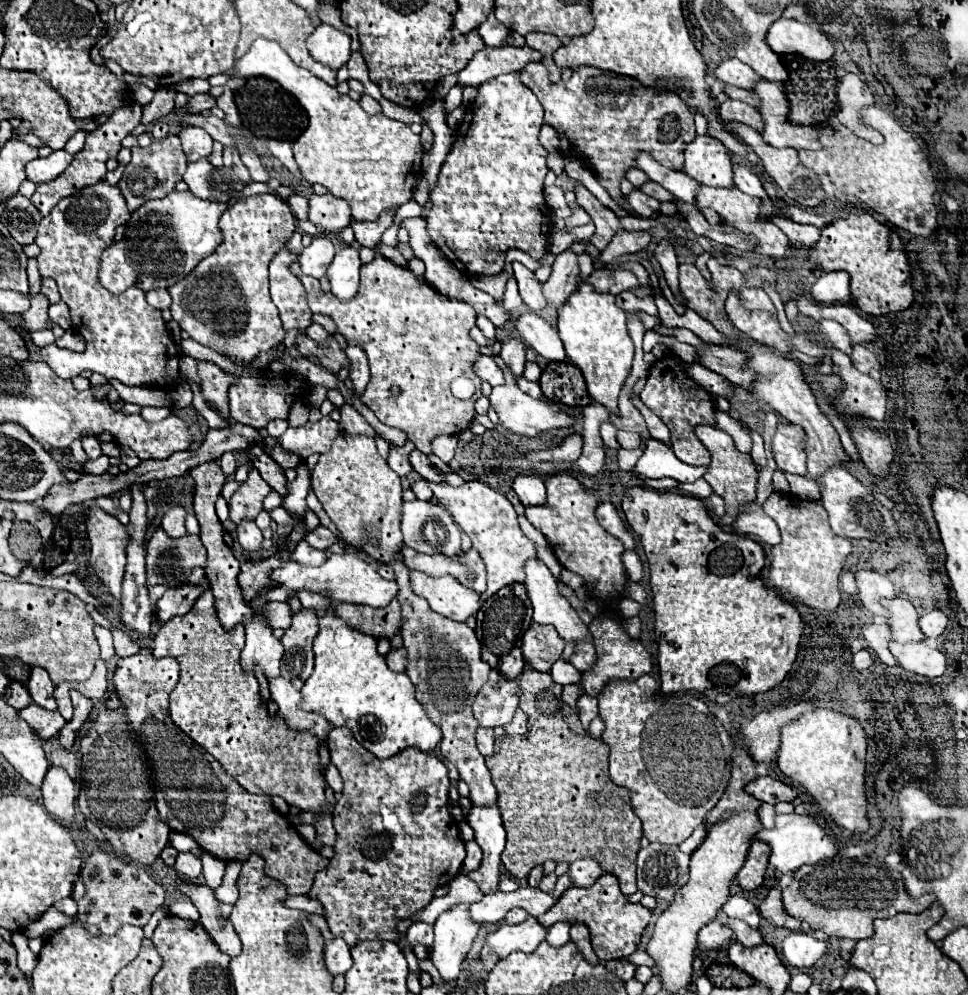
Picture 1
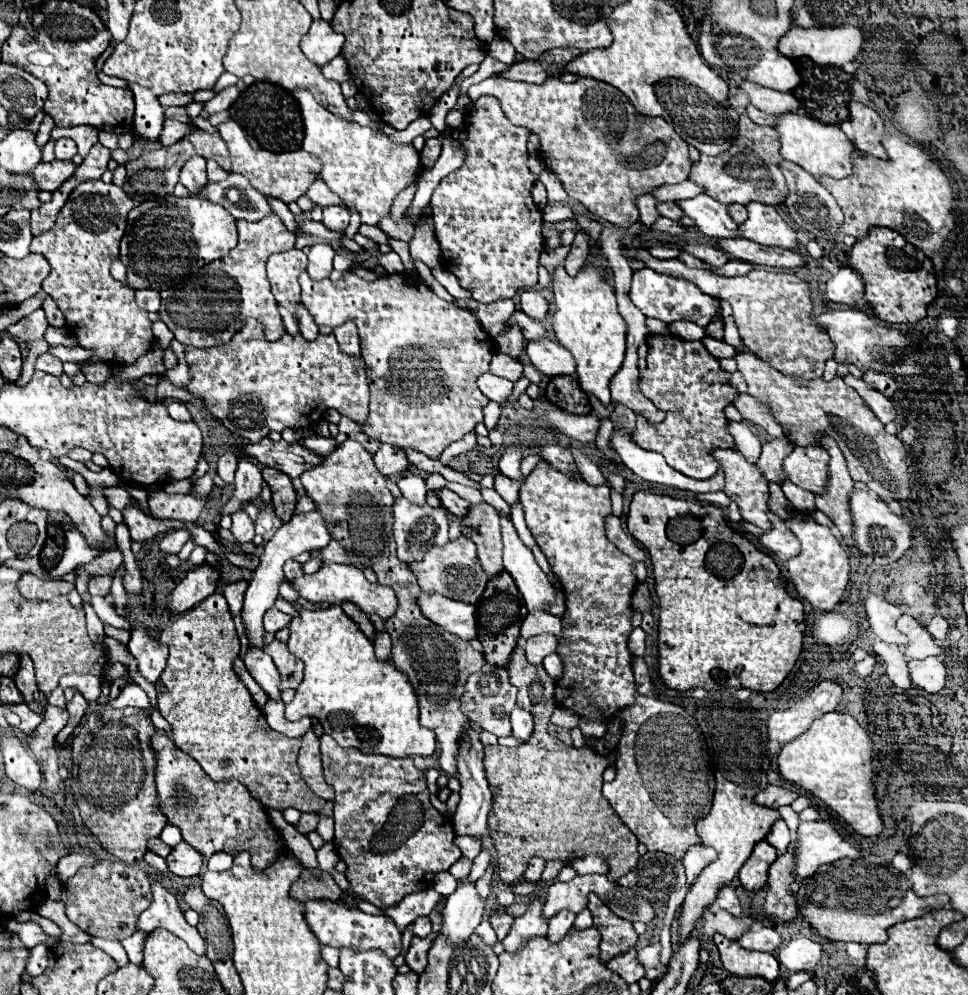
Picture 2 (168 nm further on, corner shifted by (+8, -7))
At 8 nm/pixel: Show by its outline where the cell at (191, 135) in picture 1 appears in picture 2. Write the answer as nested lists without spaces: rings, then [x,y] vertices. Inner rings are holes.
[[[200,156],[190,158],[180,172],[180,182],[190,190],[190,194],[198,194],[208,184],[206,160]]]

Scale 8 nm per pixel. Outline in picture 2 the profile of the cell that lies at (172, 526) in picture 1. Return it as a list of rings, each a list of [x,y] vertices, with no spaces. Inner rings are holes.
[[[186,528],[170,530],[170,532],[166,532],[166,536],[160,540],[160,550],[162,550],[164,554],[178,554],[188,540],[190,540],[190,532],[188,532]]]

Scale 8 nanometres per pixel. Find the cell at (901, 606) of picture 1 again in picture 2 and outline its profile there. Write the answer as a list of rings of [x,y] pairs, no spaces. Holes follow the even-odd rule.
[[[900,616],[898,630],[910,638],[910,644],[904,648],[908,658],[926,658],[942,654],[940,644],[932,636],[928,636],[926,626],[916,622],[912,616]]]

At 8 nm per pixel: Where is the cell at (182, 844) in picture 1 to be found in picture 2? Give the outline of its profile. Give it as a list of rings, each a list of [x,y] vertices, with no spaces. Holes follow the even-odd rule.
[[[166,824],[164,830],[162,830],[162,834],[160,834],[160,838],[164,838],[164,842],[166,842],[168,846],[176,846],[176,844],[182,840],[182,834],[180,834],[180,828],[178,828],[178,826]]]

